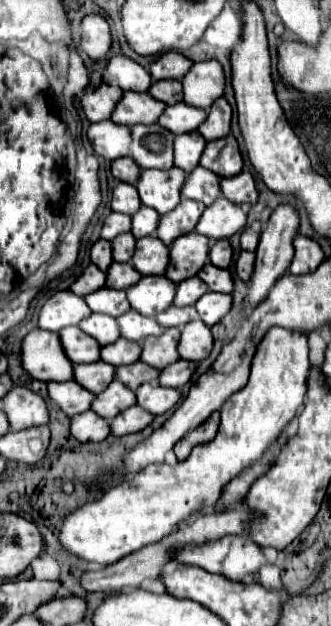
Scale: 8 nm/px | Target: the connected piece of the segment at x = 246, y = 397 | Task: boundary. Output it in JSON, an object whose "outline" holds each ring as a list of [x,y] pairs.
{"outline":[[[271,327],[257,347],[247,385],[225,401],[217,437],[209,445],[197,445],[193,453],[175,465],[147,465],[131,481],[113,487],[97,501],[73,511],[61,527],[61,545],[71,555],[89,563],[111,565],[121,557],[161,541],[177,531],[181,521],[215,507],[231,477],[257,463],[269,445],[299,415],[307,391],[309,363],[307,337],[283,327]]]}

